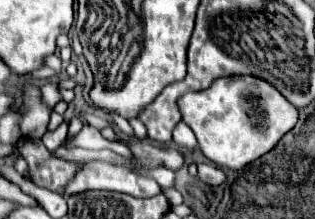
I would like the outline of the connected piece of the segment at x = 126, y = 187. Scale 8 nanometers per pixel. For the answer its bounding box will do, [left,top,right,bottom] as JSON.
[66,161,158,197]

